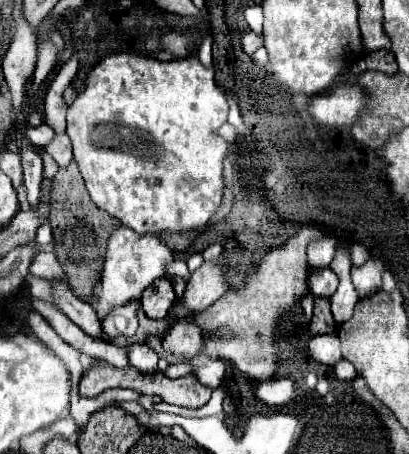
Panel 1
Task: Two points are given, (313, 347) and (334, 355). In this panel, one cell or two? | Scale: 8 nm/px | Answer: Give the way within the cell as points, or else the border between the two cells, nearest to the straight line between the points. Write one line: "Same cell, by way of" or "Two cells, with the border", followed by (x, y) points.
Same cell, by way of (324, 350)

